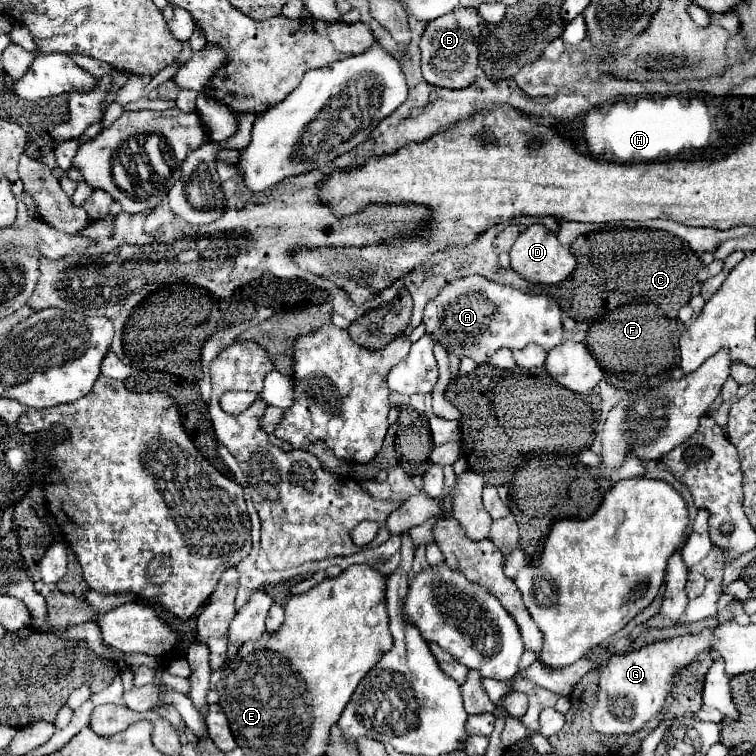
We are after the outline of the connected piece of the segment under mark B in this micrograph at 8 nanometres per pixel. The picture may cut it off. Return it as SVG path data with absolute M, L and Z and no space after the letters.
M460 9L446 13L430 23L420 41L422 51L422 75L430 85L464 89L474 83L478 69L478 35L482 19L476 9Z

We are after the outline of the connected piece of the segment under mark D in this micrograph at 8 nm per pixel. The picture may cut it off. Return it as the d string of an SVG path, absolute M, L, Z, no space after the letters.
M540 223L530 225L526 231L518 235L516 243L510 249L510 261L512 261L512 269L520 273L524 279L532 283L546 283L546 285L564 281L576 267L576 257L570 253L568 245L562 245L556 239L556 235Z

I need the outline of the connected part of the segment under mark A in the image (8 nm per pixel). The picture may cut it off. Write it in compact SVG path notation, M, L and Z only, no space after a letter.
M464 277L444 287L440 295L426 305L426 331L434 335L448 351L458 357L472 357L476 363L486 363L490 353L500 347L522 349L530 343L546 351L562 343L562 309L556 299L548 295L530 295L514 287L492 283L484 277Z

